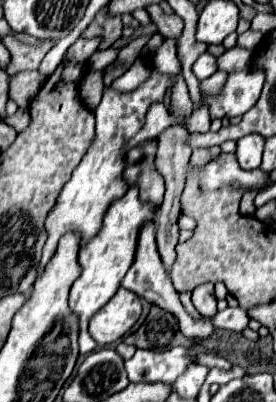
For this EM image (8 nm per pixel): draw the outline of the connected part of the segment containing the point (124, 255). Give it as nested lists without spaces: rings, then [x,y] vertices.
[[[131,186],[123,198],[115,200],[109,206],[101,232],[85,248],[79,250],[81,276],[73,282],[71,296],[69,296],[69,308],[71,308],[71,312],[75,312],[79,316],[79,350],[81,350],[81,354],[89,354],[97,348],[97,342],[87,332],[87,324],[93,318],[93,314],[97,314],[101,310],[101,306],[105,306],[105,302],[121,286],[125,272],[133,264],[139,228],[143,222],[155,218],[153,212],[155,212],[153,204],[139,202],[139,190],[137,190],[137,186]]]

